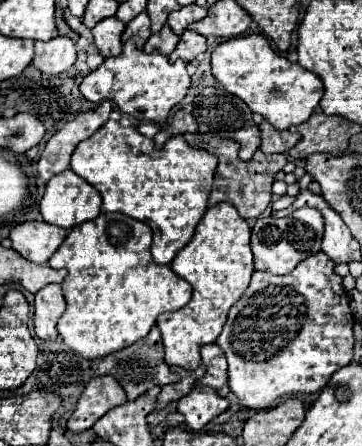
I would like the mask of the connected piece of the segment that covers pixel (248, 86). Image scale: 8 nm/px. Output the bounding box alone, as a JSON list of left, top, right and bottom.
[212,35,324,131]

